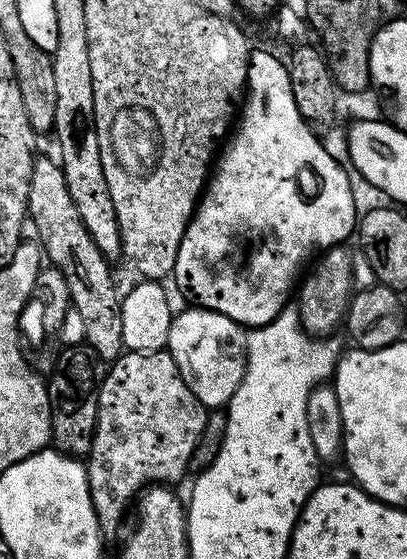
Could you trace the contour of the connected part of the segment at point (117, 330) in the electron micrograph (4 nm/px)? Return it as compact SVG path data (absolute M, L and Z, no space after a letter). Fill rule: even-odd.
M44 156L37 157L34 167L32 167L32 176L31 176L31 188L30 194L28 195L28 210L29 210L29 217L36 222L37 226L43 230L44 232L44 240L42 239L44 250L48 259L48 256L51 260L49 260L55 267L58 267L62 270L65 270L65 278L66 283L69 286L69 294L70 294L70 301L72 308L78 312L80 312L80 316L82 316L83 324L84 324L84 334L85 334L85 341L94 348L92 349L95 353L98 353L101 357L108 356L107 359L113 360L117 358L121 352L124 350L124 345L122 345L122 336L124 340L124 335L126 332L126 322L123 318L123 315L120 313L121 311L121 297L120 291L118 292L115 284L114 278L112 276L112 272L109 268L111 266L109 261L101 250L98 248L95 240L89 234L89 230L85 228L85 224L81 220L81 214L78 212L78 208L76 208L76 204L74 204L74 200L72 200L72 196L70 196L68 192L68 188L65 182L65 174L61 168L61 165L53 158L44 158Z

